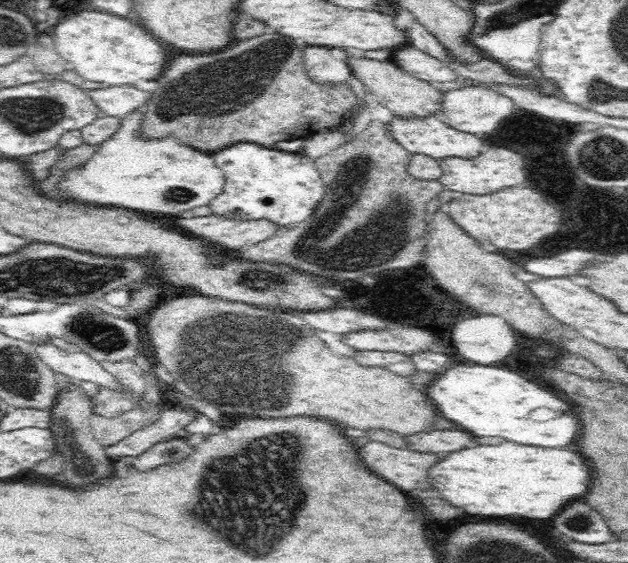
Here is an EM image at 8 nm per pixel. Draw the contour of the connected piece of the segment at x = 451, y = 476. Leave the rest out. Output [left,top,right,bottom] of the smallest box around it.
[425,442,587,520]

